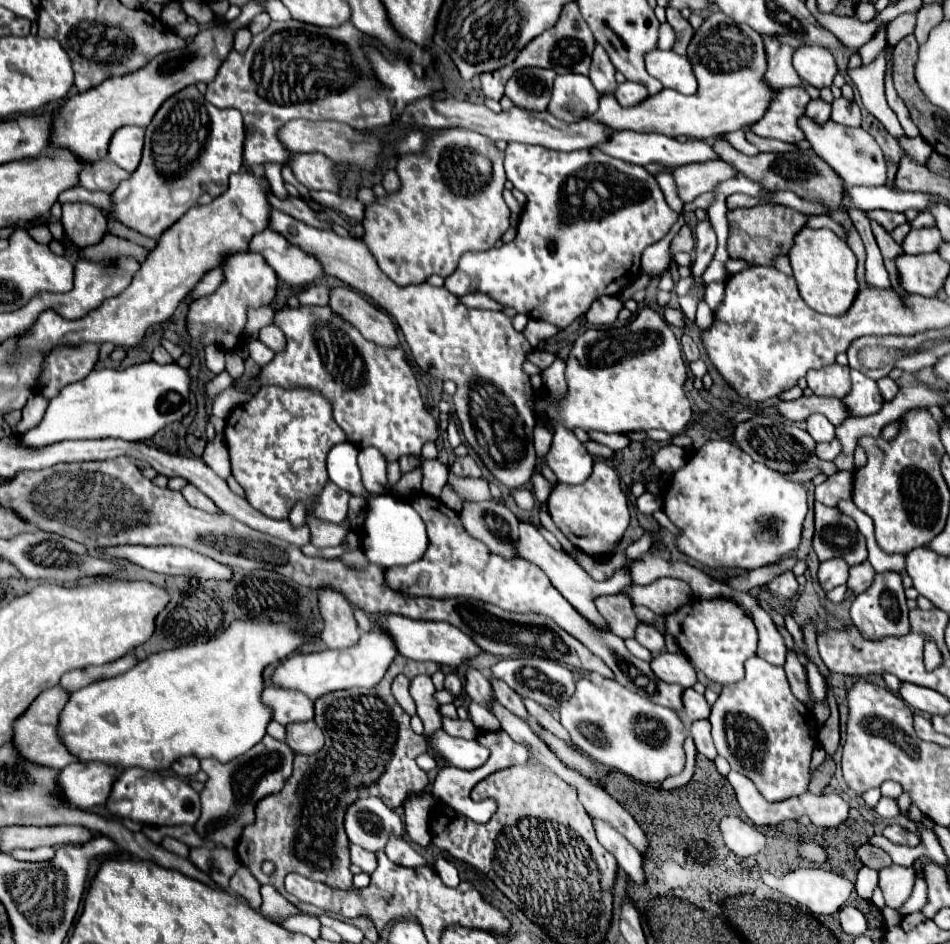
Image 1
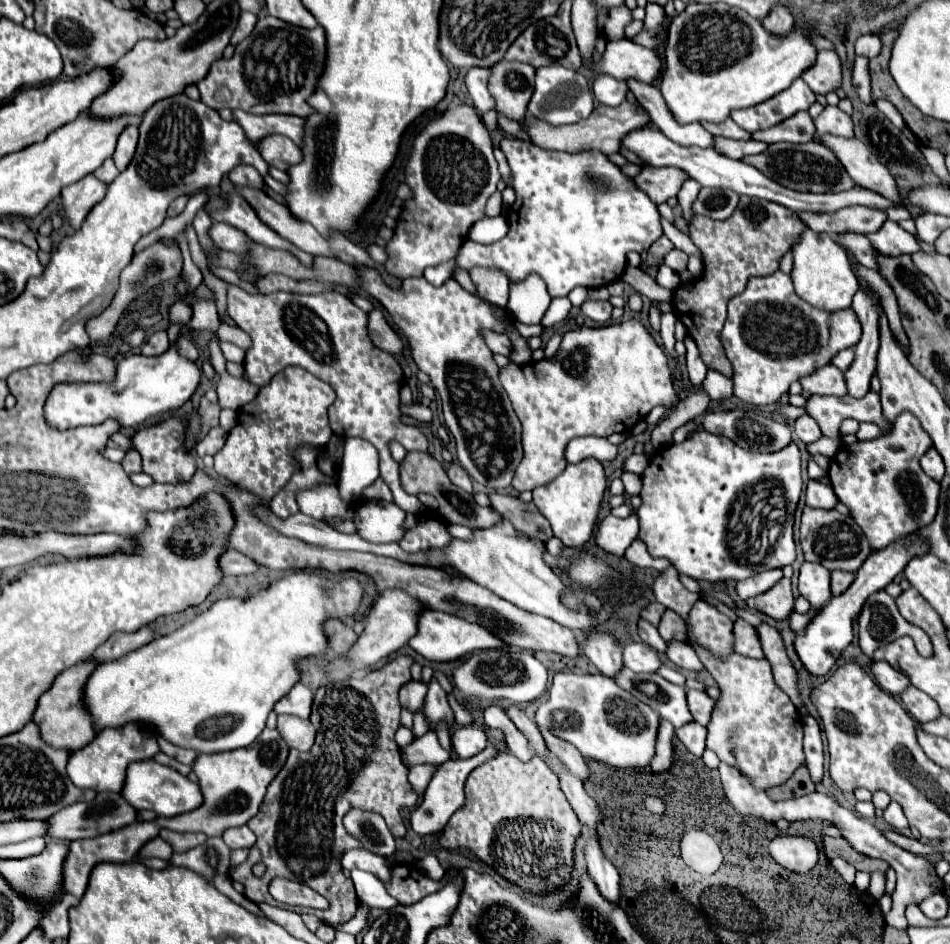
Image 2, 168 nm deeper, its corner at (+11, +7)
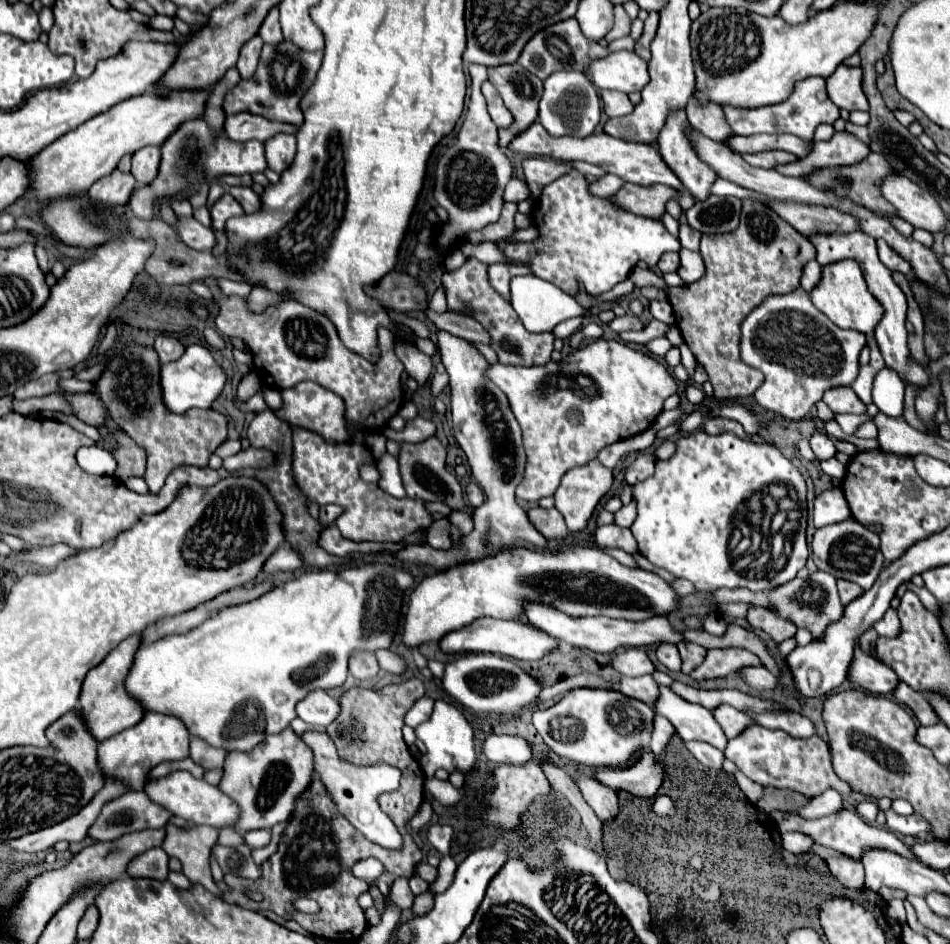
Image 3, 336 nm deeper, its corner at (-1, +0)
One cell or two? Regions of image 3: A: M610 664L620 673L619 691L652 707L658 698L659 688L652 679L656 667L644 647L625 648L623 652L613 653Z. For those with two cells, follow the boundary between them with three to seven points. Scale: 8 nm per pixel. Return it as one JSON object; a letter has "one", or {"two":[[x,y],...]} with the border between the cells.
{"A":{"two":[[620,675],[633,677],[651,675]]}}

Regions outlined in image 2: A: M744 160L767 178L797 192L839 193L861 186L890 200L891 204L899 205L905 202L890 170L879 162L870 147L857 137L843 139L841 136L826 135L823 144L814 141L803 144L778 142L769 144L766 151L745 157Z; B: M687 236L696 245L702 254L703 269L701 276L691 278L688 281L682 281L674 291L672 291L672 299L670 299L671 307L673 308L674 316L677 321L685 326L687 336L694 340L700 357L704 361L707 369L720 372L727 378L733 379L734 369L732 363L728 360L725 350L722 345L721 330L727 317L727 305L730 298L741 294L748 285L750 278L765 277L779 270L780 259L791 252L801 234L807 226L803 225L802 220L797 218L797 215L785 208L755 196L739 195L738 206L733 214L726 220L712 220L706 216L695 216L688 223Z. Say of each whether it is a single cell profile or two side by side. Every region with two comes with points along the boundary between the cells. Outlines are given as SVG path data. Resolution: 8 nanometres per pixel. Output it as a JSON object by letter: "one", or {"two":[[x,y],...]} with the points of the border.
{"A":{"two":[[822,144],[835,155],[847,171],[849,177],[857,185]]},"B":"one"}

